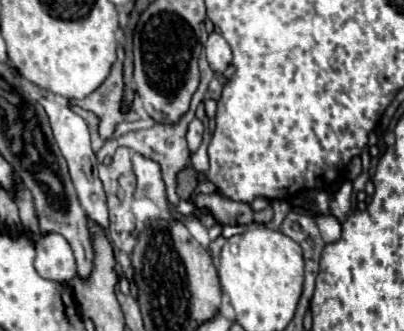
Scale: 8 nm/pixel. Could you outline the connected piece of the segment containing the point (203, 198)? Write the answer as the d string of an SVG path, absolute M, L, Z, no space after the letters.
M197 194L195 198L195 204L199 208L209 208L211 214L217 218L219 224L253 224L255 222L271 222L273 220L273 208L267 206L259 212L253 212L249 208L249 204L243 204L243 202L233 202L221 194Z

